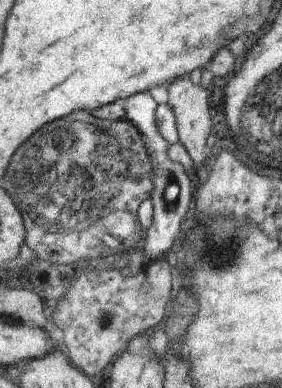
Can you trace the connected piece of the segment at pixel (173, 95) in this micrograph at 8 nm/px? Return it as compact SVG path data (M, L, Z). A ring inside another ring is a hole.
M188 76L178 78L178 80L170 82L167 87L168 101L166 104L174 108L176 114L176 126L178 126L179 141L186 149L188 155L196 167L208 167L211 157L206 151L206 140L212 132L212 116L210 116L210 97L209 91L201 86L192 83Z

